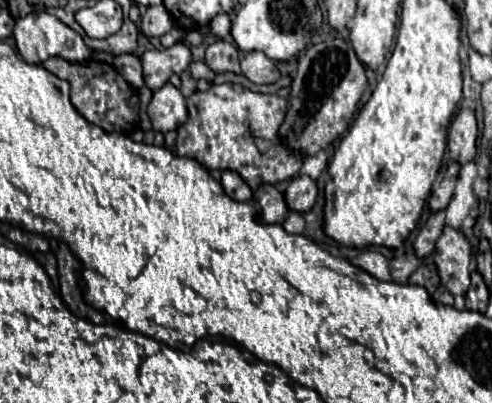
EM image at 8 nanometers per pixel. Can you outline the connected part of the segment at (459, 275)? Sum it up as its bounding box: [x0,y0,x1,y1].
[432,225,472,295]

